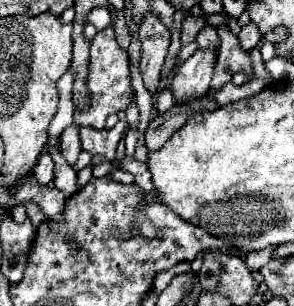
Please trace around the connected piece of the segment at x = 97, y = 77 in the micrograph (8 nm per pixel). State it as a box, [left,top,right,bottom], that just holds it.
[74,28,134,130]

